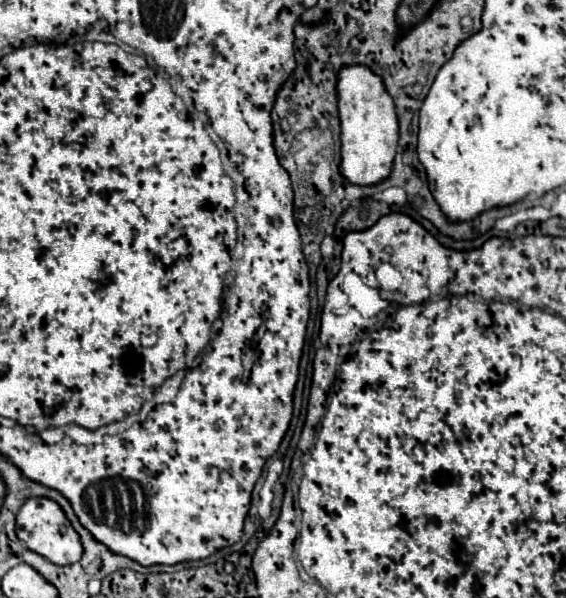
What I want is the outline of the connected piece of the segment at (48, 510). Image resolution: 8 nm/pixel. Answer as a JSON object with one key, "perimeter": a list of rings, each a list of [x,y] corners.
{"perimeter":[[[34,496],[34,498],[26,500],[26,504],[18,512],[16,534],[18,534],[18,538],[22,542],[26,542],[26,546],[30,550],[36,550],[38,554],[44,554],[44,558],[48,558],[52,564],[58,564],[58,566],[74,564],[84,554],[84,548],[82,548],[82,542],[80,542],[80,534],[72,528],[72,524],[64,516],[62,508],[50,498]]]}

